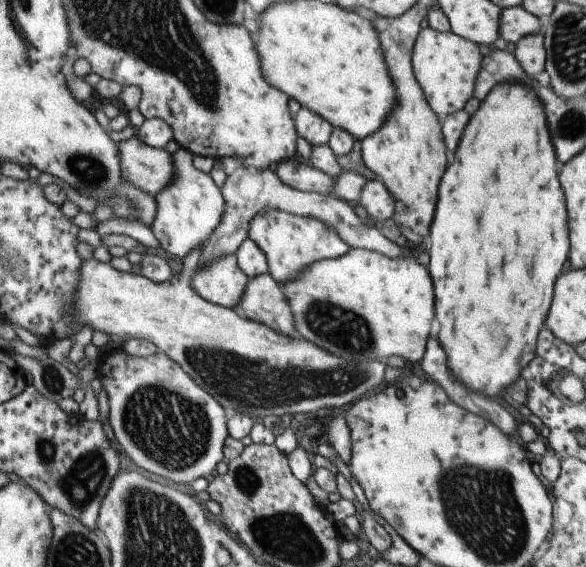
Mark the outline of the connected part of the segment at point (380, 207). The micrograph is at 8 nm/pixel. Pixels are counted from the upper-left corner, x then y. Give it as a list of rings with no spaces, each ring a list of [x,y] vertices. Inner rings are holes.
[[[379,179],[366,181],[357,201],[370,218],[380,221],[381,224],[393,216],[393,199]]]

